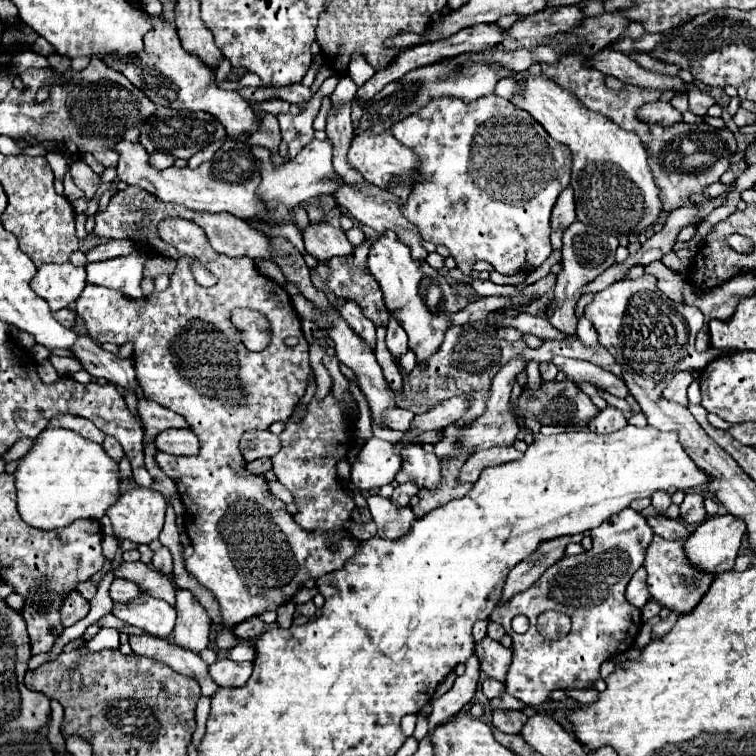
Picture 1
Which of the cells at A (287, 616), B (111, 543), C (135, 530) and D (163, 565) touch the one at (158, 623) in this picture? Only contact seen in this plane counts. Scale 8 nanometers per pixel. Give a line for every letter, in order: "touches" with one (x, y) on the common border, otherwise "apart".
A: apart
B: apart
C: apart
D: apart

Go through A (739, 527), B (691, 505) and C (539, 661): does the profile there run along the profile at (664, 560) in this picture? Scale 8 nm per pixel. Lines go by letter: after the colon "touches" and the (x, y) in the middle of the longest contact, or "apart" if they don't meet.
A: touches (693, 564)
B: apart
C: touches (646, 550)

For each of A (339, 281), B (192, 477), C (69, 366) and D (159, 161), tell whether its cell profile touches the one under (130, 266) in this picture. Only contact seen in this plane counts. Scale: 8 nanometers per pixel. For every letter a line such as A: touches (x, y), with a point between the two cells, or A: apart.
A: apart
B: touches (114, 290)
C: apart
D: apart

